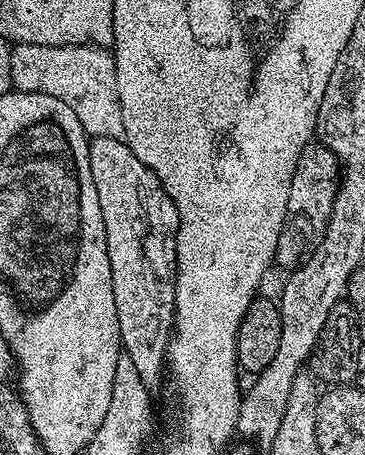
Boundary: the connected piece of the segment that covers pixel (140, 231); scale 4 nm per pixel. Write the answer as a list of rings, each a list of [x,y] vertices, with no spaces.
[[[101,136],[100,138],[92,137],[90,139],[91,147],[89,148],[89,168],[93,172],[93,184],[97,188],[97,200],[101,204],[101,216],[105,224],[105,240],[107,241],[107,251],[109,252],[109,268],[113,276],[113,304],[117,304],[117,324],[119,330],[120,345],[136,365],[137,374],[148,389],[155,390],[161,378],[165,376],[167,346],[171,340],[175,325],[175,273],[177,272],[177,228],[179,227],[179,213],[173,204],[171,197],[163,191],[163,185],[157,180],[157,176],[127,146],[123,138],[110,138]]]

